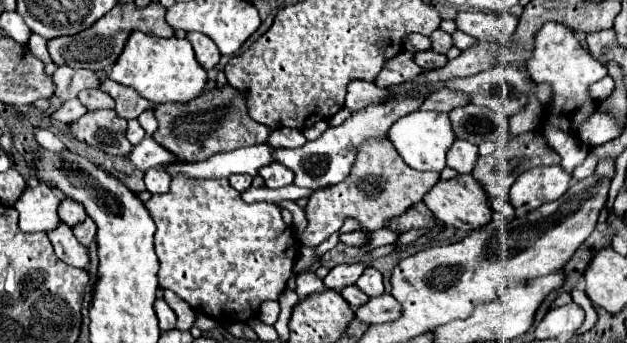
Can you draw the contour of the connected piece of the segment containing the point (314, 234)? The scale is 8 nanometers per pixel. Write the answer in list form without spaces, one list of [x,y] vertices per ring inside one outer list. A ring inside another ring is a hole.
[[[369,139],[369,143],[361,143],[357,147],[357,159],[351,167],[347,179],[337,185],[329,185],[317,189],[305,207],[305,215],[309,219],[307,229],[301,233],[301,245],[317,247],[331,233],[341,229],[345,219],[359,221],[361,229],[377,231],[383,229],[391,219],[403,215],[411,205],[419,203],[423,195],[439,181],[439,173],[423,173],[411,169],[389,139]]]

